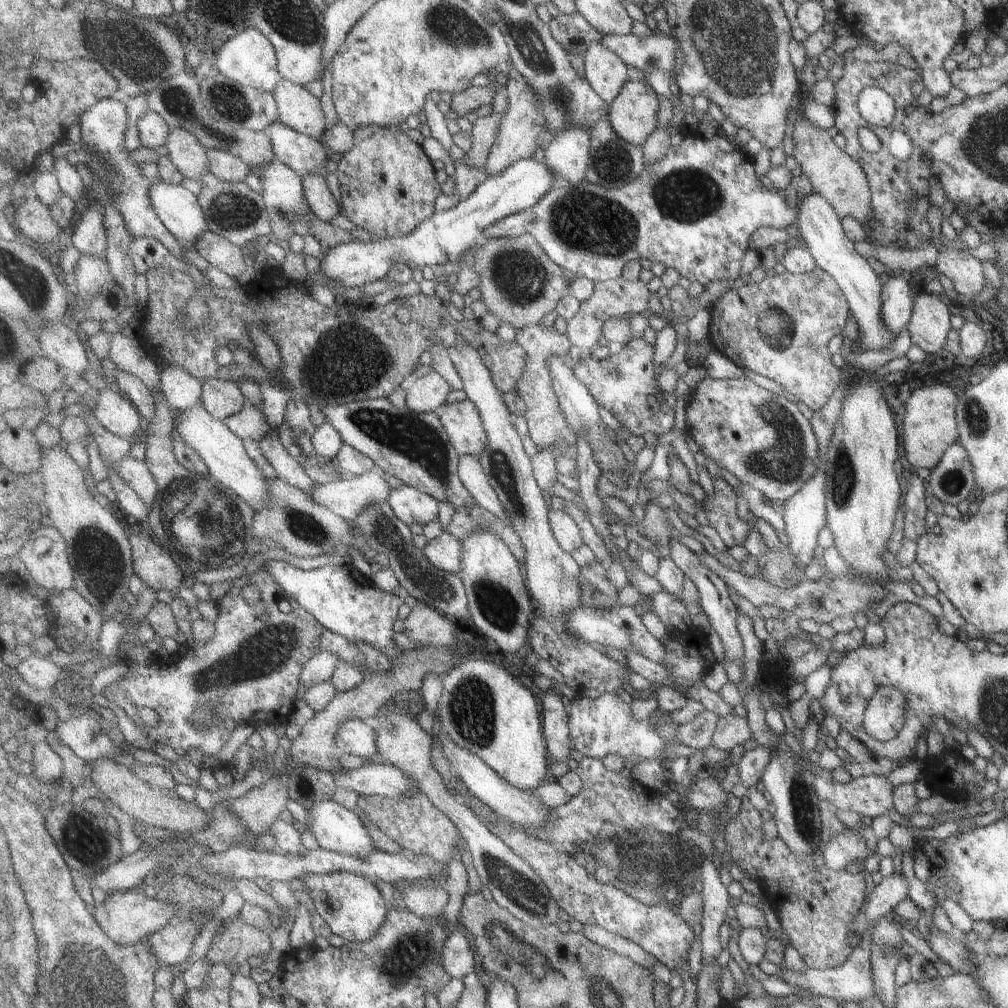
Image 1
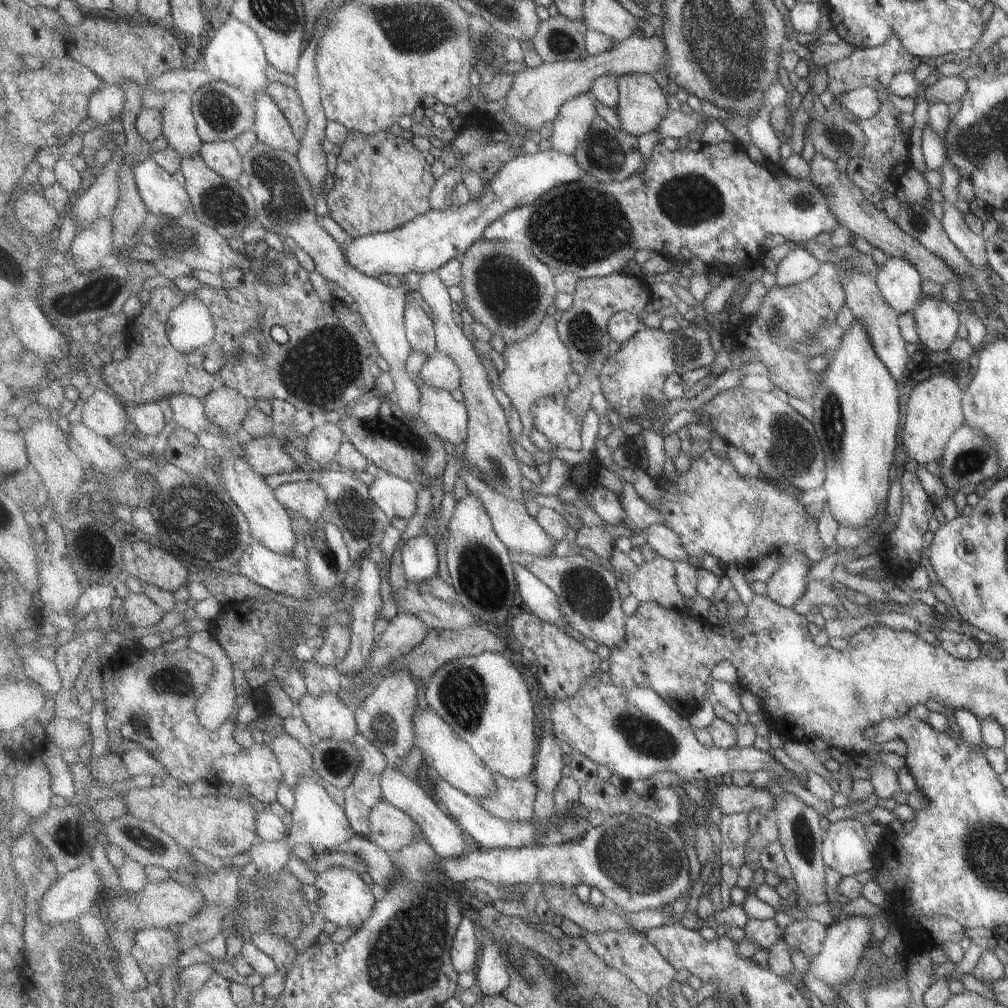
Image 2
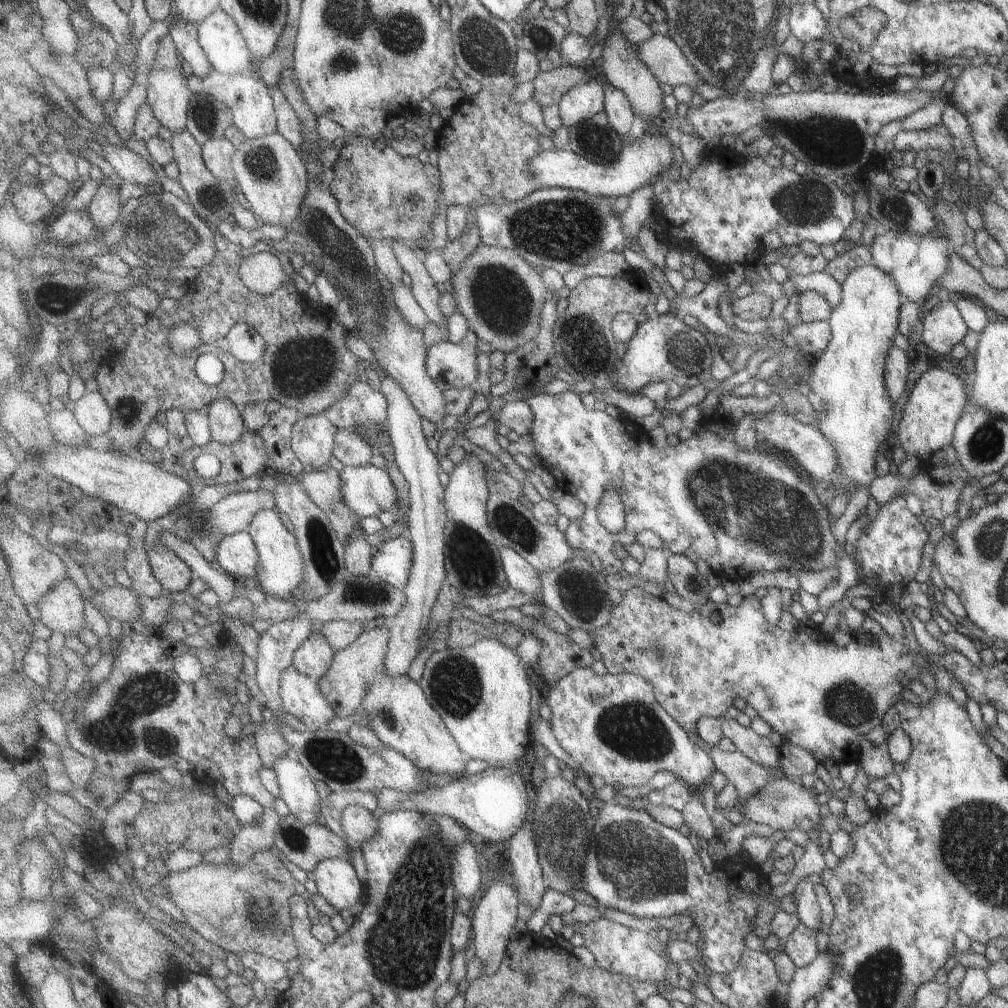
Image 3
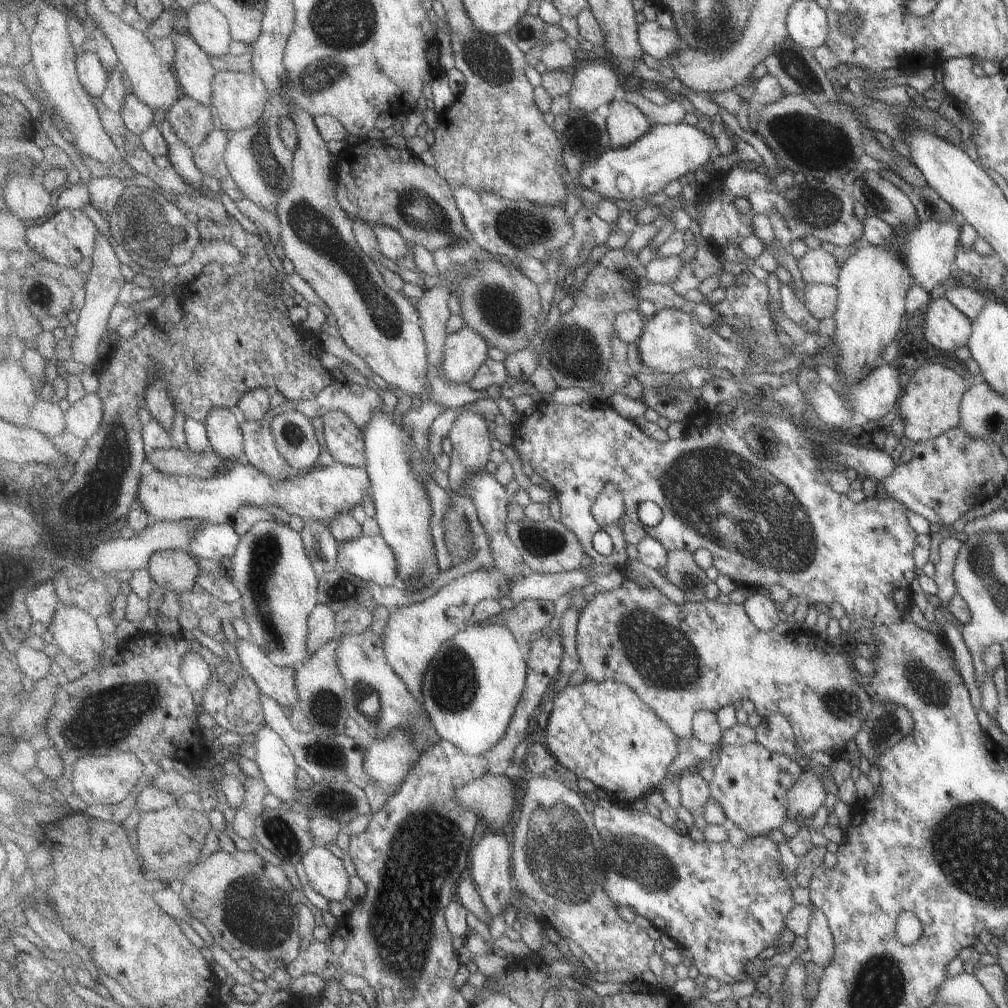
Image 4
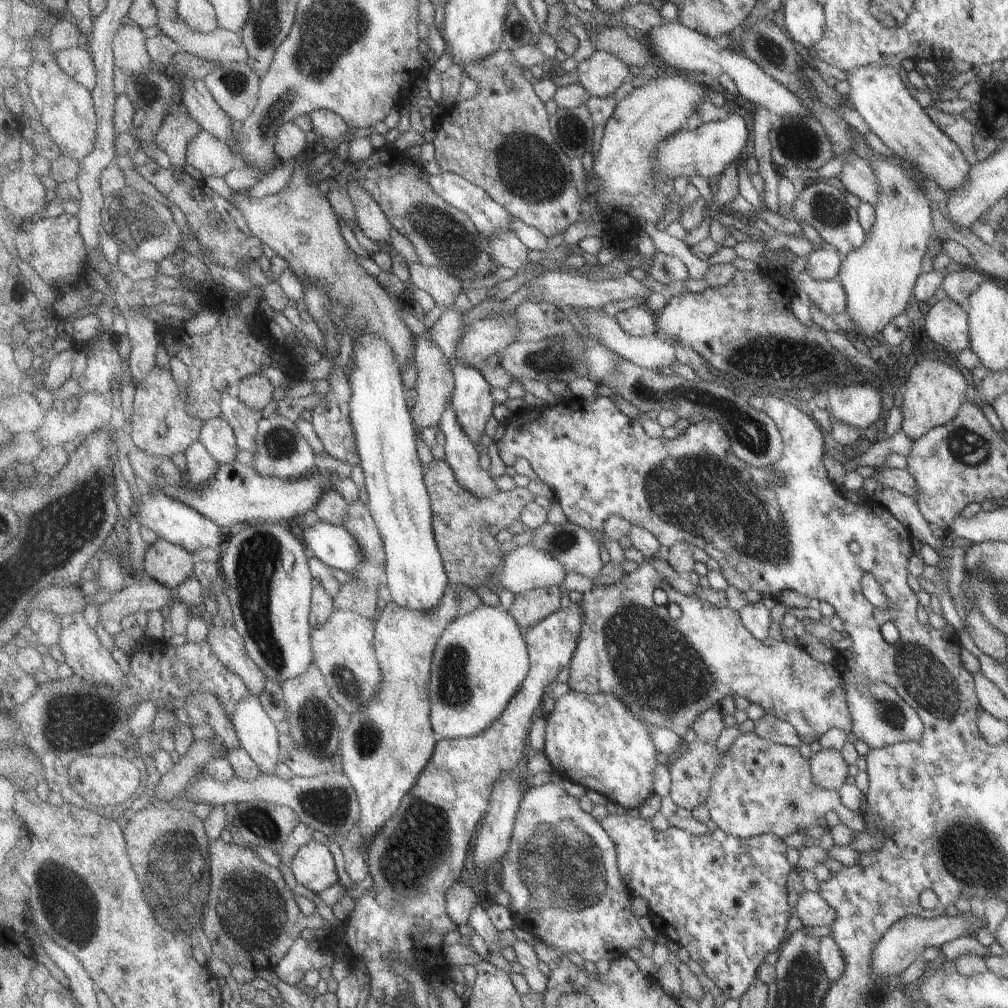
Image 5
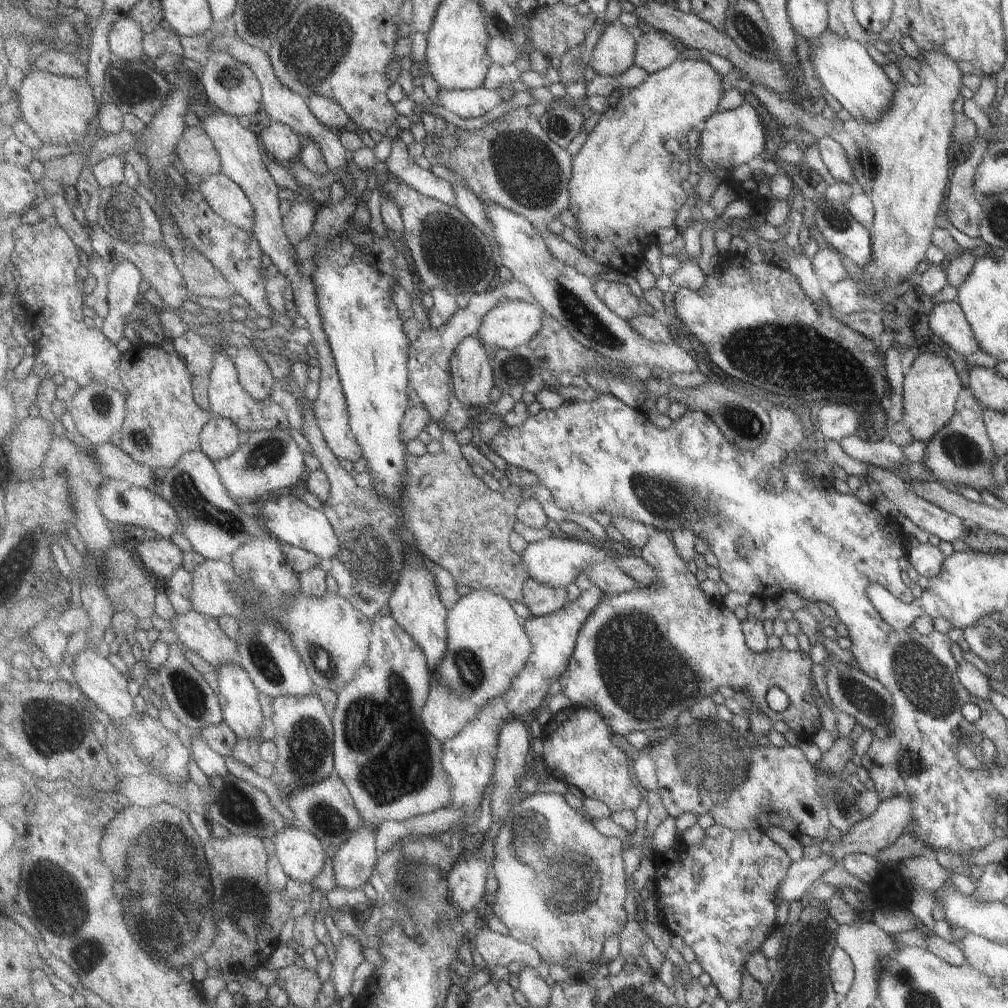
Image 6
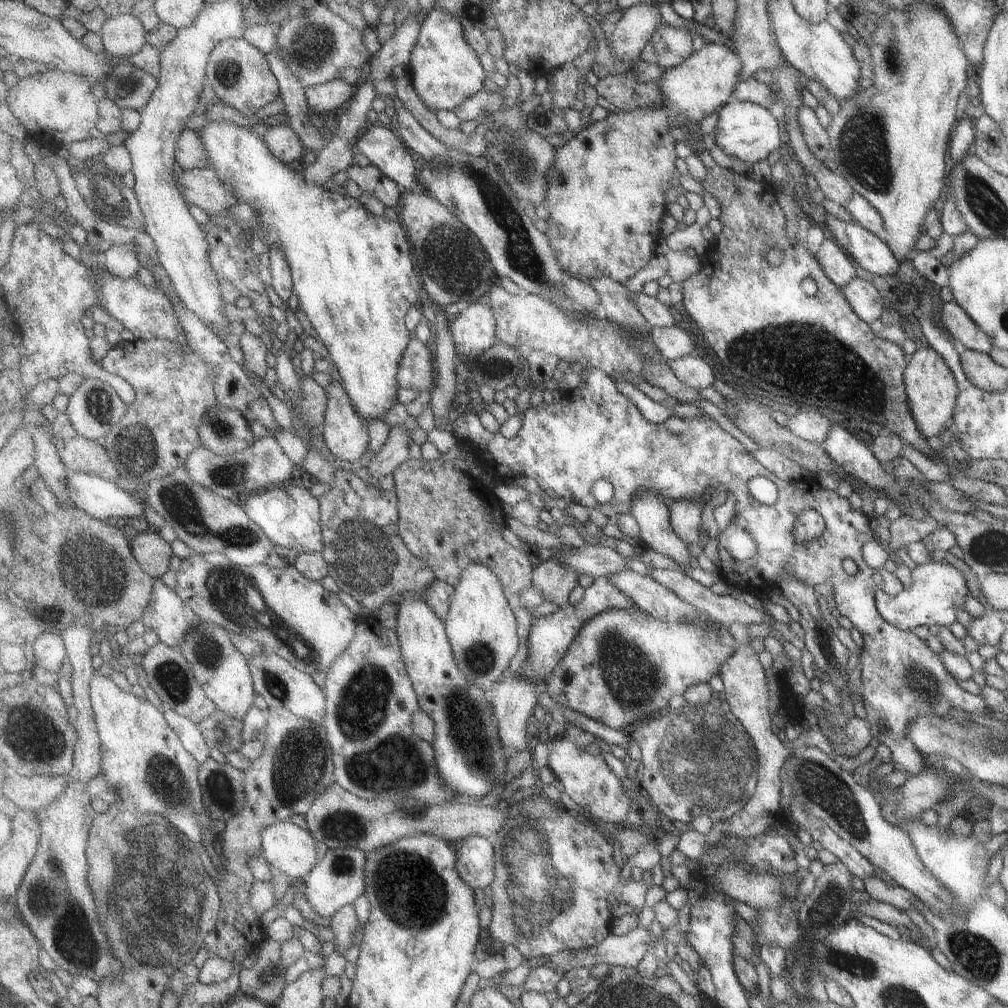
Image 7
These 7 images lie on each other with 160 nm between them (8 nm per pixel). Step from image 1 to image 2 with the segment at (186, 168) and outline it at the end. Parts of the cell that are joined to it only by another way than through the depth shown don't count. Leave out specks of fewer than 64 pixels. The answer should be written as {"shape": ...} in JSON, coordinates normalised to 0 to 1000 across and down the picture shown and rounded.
{"shape":[[[185,90],[171,91],[171,97],[160,111],[163,115],[162,135],[168,147],[174,148],[182,158],[199,154],[203,141],[197,135],[190,110],[190,93]]]}

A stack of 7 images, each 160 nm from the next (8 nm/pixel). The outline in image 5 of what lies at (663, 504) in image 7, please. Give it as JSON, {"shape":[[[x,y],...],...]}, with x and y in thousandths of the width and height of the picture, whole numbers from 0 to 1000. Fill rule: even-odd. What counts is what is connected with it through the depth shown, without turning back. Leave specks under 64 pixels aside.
{"shape":[[[638,559],[636,562],[628,562],[625,566],[622,565],[622,569],[610,579],[602,581],[593,581],[585,586],[577,589],[574,596],[579,605],[579,618],[577,621],[577,628],[575,631],[575,637],[572,640],[571,647],[568,650],[567,657],[564,659],[564,673],[563,679],[565,684],[575,688],[608,688],[614,692],[620,695],[620,698],[624,699],[624,702],[635,712],[635,715],[648,719],[652,722],[666,723],[668,726],[675,728],[676,730],[683,731],[682,724],[686,723],[688,717],[694,712],[695,707],[700,704],[706,703],[713,699],[713,696],[721,690],[736,690],[743,696],[754,699],[760,707],[771,710],[771,712],[784,716],[794,728],[795,734],[801,739],[807,738],[809,734],[814,734],[814,730],[824,724],[824,722],[832,722],[838,727],[845,726],[847,718],[845,706],[841,699],[841,692],[839,691],[839,677],[836,675],[832,663],[829,658],[817,658],[812,656],[810,652],[805,651],[799,642],[793,639],[786,639],[778,637],[776,635],[767,635],[767,633],[761,632],[758,636],[748,632],[744,625],[737,619],[734,607],[722,601],[717,603],[711,603],[702,596],[693,594],[693,592],[687,590],[676,589],[658,575],[658,571],[650,565],[650,562],[646,560]],[[656,583],[662,588],[663,595],[659,600],[654,601],[650,599],[648,595],[648,589]],[[666,599],[672,599],[676,603],[676,611],[672,615],[668,615],[664,611],[664,603]]]}

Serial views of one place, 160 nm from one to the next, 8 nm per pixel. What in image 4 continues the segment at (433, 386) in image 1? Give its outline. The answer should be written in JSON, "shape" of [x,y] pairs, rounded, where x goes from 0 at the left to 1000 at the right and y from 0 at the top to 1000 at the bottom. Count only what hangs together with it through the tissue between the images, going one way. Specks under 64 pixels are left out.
{"shape":[[[459,324],[442,335],[437,369],[451,381],[464,381],[485,356],[484,338],[467,324]]]}

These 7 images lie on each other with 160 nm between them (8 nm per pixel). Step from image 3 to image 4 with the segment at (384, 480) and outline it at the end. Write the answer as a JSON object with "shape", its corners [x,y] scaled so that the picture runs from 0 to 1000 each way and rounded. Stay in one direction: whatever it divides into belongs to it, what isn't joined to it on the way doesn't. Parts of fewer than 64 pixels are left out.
{"shape":[[[235,456],[206,475],[145,464],[139,474],[136,496],[150,517],[197,515],[207,519],[229,518],[239,502],[253,500],[283,519],[287,512],[324,516],[327,529],[338,540],[360,531],[358,520],[347,508],[353,503],[356,505],[364,491],[369,494],[368,475],[362,463],[349,463],[331,457],[326,462],[314,462],[306,468],[295,469],[291,474],[275,476],[251,461],[242,461]]]}

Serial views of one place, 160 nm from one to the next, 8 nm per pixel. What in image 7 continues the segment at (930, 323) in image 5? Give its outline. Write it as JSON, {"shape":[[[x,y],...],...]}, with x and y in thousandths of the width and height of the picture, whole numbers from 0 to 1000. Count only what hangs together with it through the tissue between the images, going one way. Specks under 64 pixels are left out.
{"shape":[[[947,299],[934,302],[932,315],[938,327],[958,346],[970,350],[981,349],[984,344],[982,335],[968,324]]]}

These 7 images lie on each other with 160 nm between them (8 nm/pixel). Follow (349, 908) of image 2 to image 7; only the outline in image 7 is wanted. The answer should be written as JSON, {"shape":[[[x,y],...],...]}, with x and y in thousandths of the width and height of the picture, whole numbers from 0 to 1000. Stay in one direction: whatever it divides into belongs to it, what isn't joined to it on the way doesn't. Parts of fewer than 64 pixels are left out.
{"shape":[[[289,814],[267,818],[259,826],[260,847],[269,862],[301,873],[316,855],[314,833]]]}

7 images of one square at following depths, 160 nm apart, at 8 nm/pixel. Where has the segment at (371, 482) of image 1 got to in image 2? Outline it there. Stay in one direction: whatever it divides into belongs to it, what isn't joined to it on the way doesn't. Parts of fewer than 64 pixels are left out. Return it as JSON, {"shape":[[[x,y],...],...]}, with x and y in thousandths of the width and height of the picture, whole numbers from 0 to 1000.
{"shape":[[[314,477],[284,478],[273,485],[273,490],[287,508],[293,507],[310,518],[317,516],[327,499],[323,486]]]}

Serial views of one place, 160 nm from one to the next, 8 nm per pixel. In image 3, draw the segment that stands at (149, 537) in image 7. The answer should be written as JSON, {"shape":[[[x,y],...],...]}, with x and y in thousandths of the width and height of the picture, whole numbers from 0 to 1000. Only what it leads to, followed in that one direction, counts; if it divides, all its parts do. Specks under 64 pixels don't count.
{"shape":[[[158,539],[146,549],[154,573],[165,586],[186,586],[191,575],[190,563],[172,546]]]}

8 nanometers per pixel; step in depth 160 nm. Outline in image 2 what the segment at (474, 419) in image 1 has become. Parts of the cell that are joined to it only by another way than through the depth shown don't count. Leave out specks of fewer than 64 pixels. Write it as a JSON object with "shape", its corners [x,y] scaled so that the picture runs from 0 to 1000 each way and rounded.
{"shape":[[[414,371],[418,395],[416,414],[423,419],[434,432],[449,441],[464,436],[465,408],[460,399],[454,398],[448,389],[425,382]]]}

